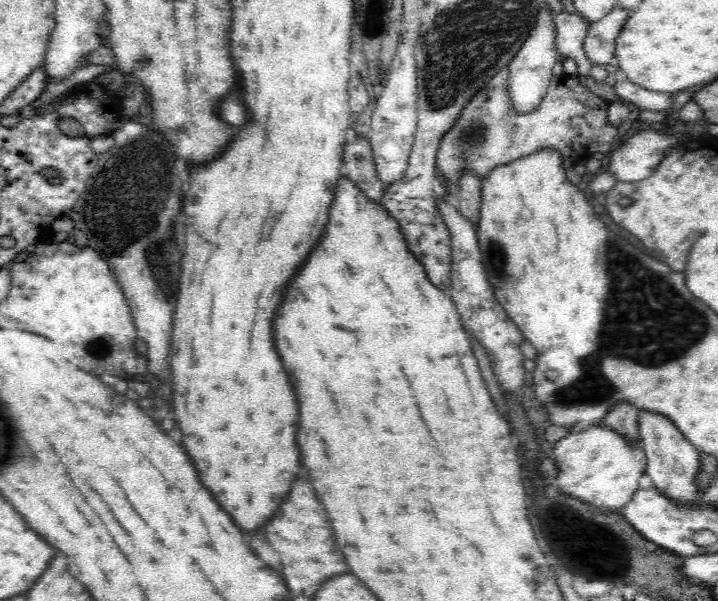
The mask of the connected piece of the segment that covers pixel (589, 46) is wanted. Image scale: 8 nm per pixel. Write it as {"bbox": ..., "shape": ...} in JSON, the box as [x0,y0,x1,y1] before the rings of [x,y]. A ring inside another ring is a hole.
{"bbox":[583,7,631,65],"shape":[[[614,7],[606,16],[591,23],[584,38],[583,51],[592,65],[607,65],[615,56],[616,36],[620,36],[631,12],[631,9]]]}

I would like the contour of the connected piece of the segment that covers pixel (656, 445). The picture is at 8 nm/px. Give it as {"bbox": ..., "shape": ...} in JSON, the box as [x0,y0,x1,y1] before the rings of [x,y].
{"bbox":[637,411,702,508],"shape":[[[639,411],[637,423],[642,451],[647,458],[645,472],[654,482],[654,486],[664,496],[676,501],[682,508],[684,503],[691,505],[697,501],[702,492],[702,489],[694,483],[696,474],[702,466],[698,449],[672,423],[672,420],[666,417],[666,414]]]}

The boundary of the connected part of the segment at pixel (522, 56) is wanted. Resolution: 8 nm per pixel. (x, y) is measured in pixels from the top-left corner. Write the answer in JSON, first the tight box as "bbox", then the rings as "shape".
{"bbox":[507,3,561,112],"shape":[[[542,3],[540,10],[537,10],[536,26],[507,66],[509,72],[507,90],[512,106],[518,112],[532,112],[542,102],[553,77],[552,68],[561,59],[556,53],[556,29],[554,29],[554,21],[552,21],[553,15],[550,5]]]}

